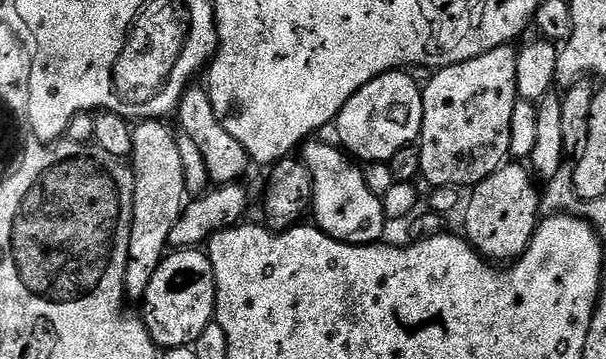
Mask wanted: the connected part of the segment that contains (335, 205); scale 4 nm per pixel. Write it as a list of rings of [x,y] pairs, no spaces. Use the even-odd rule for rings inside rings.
[[[310,140],[301,147],[300,161],[312,176],[314,201],[312,218],[319,230],[329,238],[347,242],[353,246],[373,246],[381,243],[386,234],[388,219],[382,206],[382,198],[368,190],[362,170],[337,145]]]

